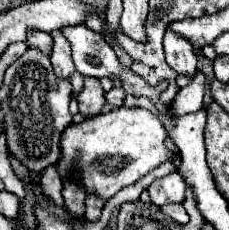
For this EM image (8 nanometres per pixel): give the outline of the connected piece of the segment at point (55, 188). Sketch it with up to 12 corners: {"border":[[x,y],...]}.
{"border":[[57,164],[49,166],[39,178],[45,196],[63,206],[63,184]]}

